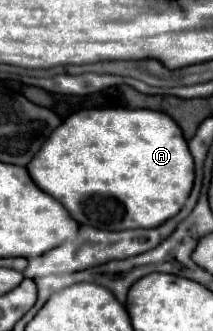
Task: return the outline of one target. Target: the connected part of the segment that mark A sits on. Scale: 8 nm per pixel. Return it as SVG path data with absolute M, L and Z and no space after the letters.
M92 108L92 110L80 110L70 114L62 126L58 126L58 130L54 130L54 134L46 140L46 146L42 146L42 150L34 156L34 162L30 162L28 172L32 176L32 180L52 198L56 198L58 202L64 204L64 208L80 222L80 224L88 224L94 228L102 228L102 230L130 230L134 226L160 226L162 222L174 218L186 204L192 184L194 184L194 160L192 154L188 150L188 142L182 136L180 126L164 112L156 112L156 110L130 110L130 108Z

